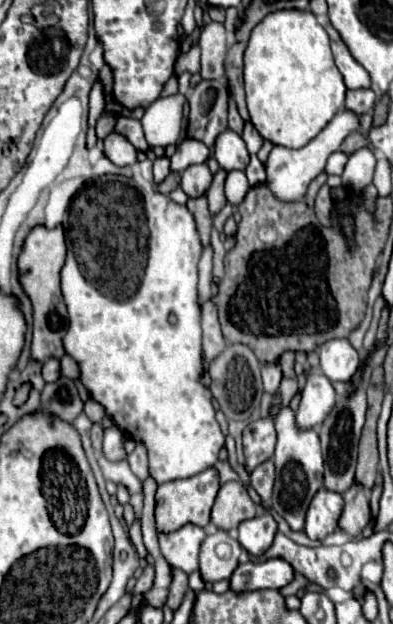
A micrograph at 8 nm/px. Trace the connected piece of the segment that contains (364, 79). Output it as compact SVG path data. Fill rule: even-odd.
M329 24L325 26L329 38L331 38L331 50L333 50L333 58L335 58L335 66L339 68L339 72L343 74L345 86L351 90L359 90L359 88L369 88L371 86L371 78L369 72L351 56L351 52L347 50L347 46L343 44L339 32Z

